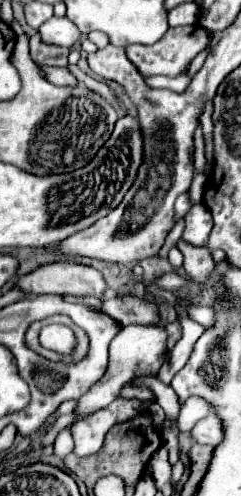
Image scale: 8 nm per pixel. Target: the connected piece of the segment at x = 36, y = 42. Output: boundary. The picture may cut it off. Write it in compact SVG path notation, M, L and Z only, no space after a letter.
M35 32L31 36L31 58L37 64L49 64L49 66L67 66L67 56L69 56L69 48L59 48L59 46L51 46L45 44L39 36L39 32Z

